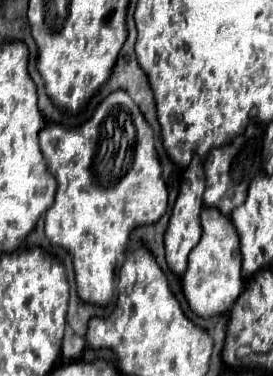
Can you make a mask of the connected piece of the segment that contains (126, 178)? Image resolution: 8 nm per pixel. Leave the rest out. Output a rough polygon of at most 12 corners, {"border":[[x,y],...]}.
{"border":[[116,90],[46,124],[46,238],[106,306],[132,228],[168,206],[152,128]]}

